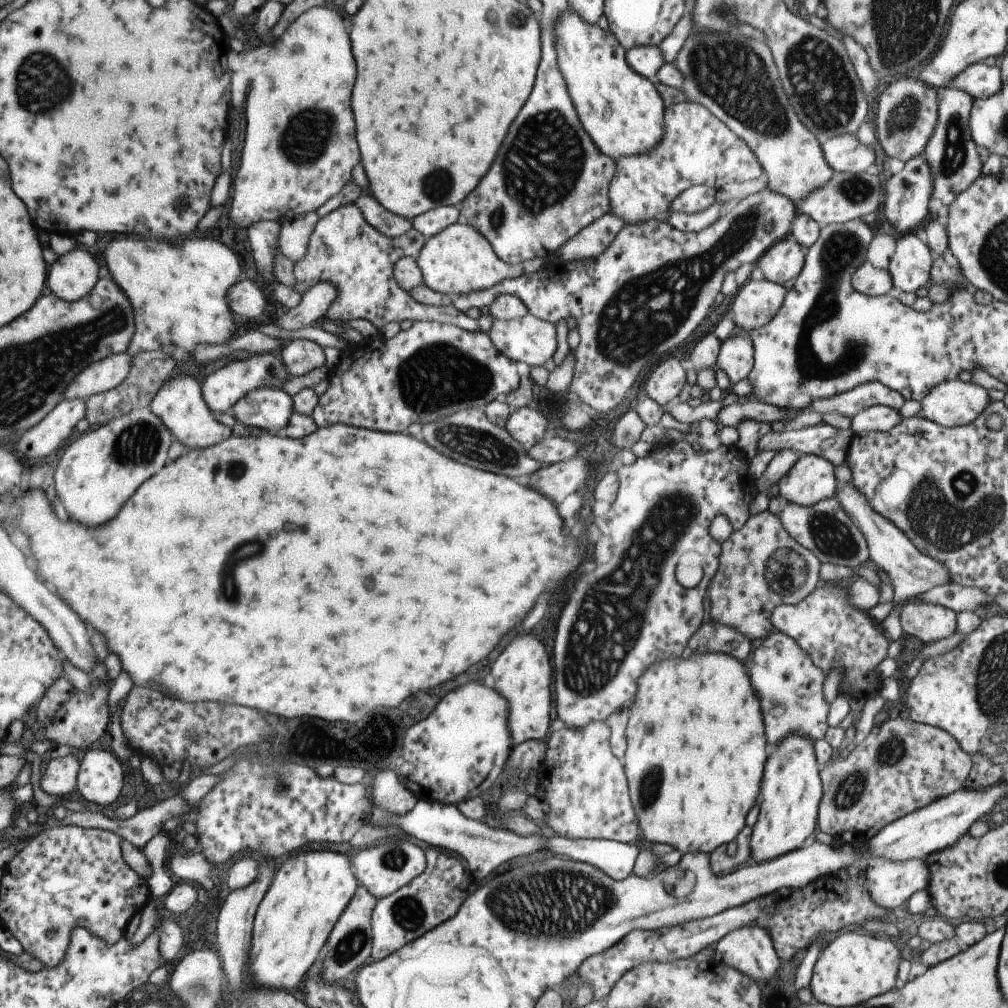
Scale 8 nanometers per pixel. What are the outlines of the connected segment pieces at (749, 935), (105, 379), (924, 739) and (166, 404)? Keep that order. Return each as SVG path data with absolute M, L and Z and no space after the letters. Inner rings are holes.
M759 925L735 927L727 934L724 934L723 938L720 938L712 948L714 963L723 963L730 966L753 980L761 979L763 982L764 980L768 981L779 966L779 958L773 948L768 930Z
M123 352L89 363L66 384L61 400L84 400L88 396L110 391L127 376L131 366L130 358Z
M907 716L887 718L879 724L873 724L866 737L860 743L850 746L841 755L841 760L831 758L819 766L822 793L816 814L817 828L847 845L864 843L887 823L961 789L973 758L974 754L967 754L944 730L913 722Z
M177 372L168 381L160 382L155 392L150 400L149 408L161 420L163 426L167 427L173 440L189 448L202 449L230 437L231 429L215 420L203 402L200 386L191 374Z

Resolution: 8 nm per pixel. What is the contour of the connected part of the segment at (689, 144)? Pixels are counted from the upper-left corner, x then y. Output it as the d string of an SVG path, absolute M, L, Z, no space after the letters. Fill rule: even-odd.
M682 101L664 108L663 136L653 146L651 152L637 156L619 156L615 159L615 174L609 182L607 198L609 198L609 213L623 220L625 225L638 225L643 221L665 219L665 212L669 210L671 200L681 194L689 186L711 186L716 190L726 183L747 182L759 178L763 173L761 164L757 162L755 154L749 146L727 129L716 116L713 116L704 106L691 101Z

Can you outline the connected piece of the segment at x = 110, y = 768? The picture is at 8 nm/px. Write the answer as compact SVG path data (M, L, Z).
M86 750L76 774L79 794L105 810L119 796L121 786L123 772L119 759L105 750Z

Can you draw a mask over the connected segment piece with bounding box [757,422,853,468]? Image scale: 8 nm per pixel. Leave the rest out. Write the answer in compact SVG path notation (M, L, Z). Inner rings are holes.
M821 422L799 430L774 427L757 442L759 451L791 450L797 455L813 454L829 460L835 468L845 463L852 431L837 430Z

